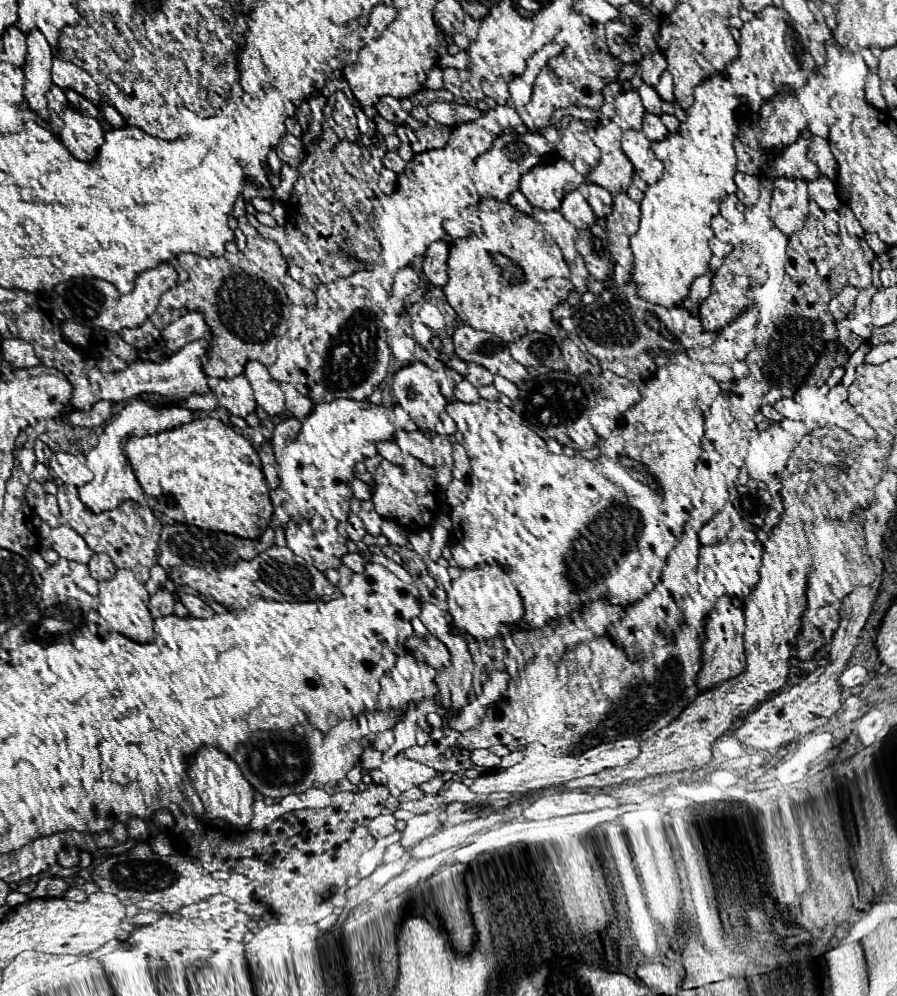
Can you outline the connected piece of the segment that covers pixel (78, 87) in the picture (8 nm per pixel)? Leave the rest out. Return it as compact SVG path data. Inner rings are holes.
M58 56L52 58L52 82L60 90L70 88L70 90L78 92L82 98L86 98L94 104L100 104L100 94L98 94L98 88L94 84L92 76L86 70L78 68L76 64L70 64Z

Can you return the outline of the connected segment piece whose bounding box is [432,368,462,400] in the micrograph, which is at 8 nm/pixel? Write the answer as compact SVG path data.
M444 368L444 370L436 370L434 374L434 380L438 382L438 386L440 386L440 392L442 392L442 396L446 398L446 400L450 400L450 396L452 396L452 392L454 392L454 386L462 380L462 376L458 376L454 370L450 370L450 368Z

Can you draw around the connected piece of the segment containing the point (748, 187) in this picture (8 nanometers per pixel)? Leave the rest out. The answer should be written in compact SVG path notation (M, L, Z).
M736 172L734 174L734 182L738 186L736 196L740 198L740 202L744 206L756 204L756 200L758 200L758 176L750 176L750 174Z

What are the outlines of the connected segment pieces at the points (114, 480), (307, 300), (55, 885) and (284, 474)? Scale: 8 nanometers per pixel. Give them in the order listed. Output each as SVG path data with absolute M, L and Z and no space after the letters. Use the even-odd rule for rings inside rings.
M132 400L130 404L126 404L114 418L110 418L110 422L106 422L106 428L98 440L98 446L90 450L90 454L86 456L86 466L92 470L94 480L90 484L84 484L78 488L78 498L82 500L82 504L90 510L90 512L106 512L106 510L114 510L118 504L126 502L126 500L134 500L142 506L146 504L146 496L142 486L138 484L134 470L126 458L124 452L124 444L128 438L132 436L148 436L148 434L158 434L170 428L180 426L182 422L190 422L192 420L192 412L180 406L164 406L164 408L156 408L148 402L142 400Z
M288 274L282 278L282 284L284 284L284 290L286 290L286 294L288 294L290 304L302 304L302 306L308 306L308 308L312 308L312 306L316 304L314 292L308 290L308 288L304 288L302 284L294 282Z
M58 876L48 878L48 896L60 898L60 896L64 896L66 890L68 890L68 886L66 886L66 882L62 878L58 878Z
M334 400L334 402L322 402L316 404L312 414L302 420L302 430L298 438L288 444L284 460L280 462L280 486L288 492L294 506L298 508L298 516L288 522L286 528L286 542L288 548L302 556L306 562L314 564L318 570L328 568L340 568L342 556L346 554L346 532L344 524L350 514L350 500L352 500L352 480L354 480L354 467L363 461L366 456L377 454L376 444L384 440L392 440L396 432L396 426L392 422L390 410L384 406L376 406L370 400L356 402L356 400Z

